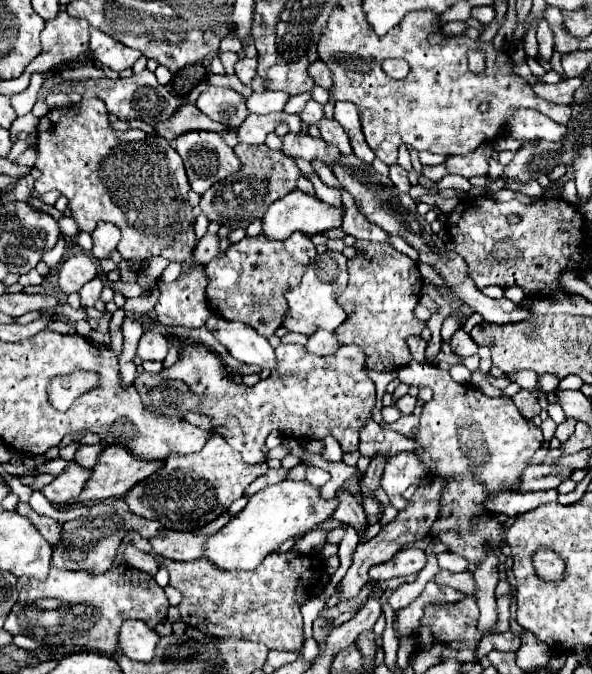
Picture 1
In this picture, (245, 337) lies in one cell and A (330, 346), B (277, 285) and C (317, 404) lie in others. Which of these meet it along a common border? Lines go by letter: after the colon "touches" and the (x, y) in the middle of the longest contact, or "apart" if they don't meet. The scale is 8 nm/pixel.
A: apart
B: touches (241, 322)
C: touches (276, 360)

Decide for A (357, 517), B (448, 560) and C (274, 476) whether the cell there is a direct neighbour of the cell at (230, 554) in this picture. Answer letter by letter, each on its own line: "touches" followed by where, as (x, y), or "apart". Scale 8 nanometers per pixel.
A: touches (337, 504)
B: apart
C: touches (266, 486)

